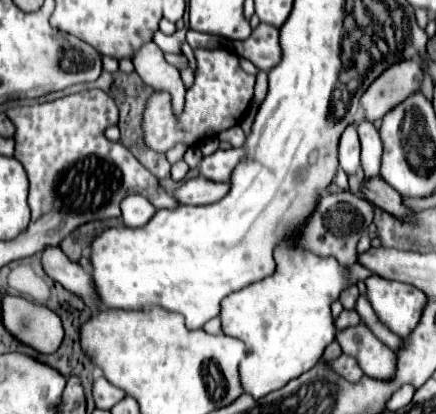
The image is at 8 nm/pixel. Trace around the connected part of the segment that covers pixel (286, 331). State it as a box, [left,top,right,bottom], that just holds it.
[221,250,371,398]

